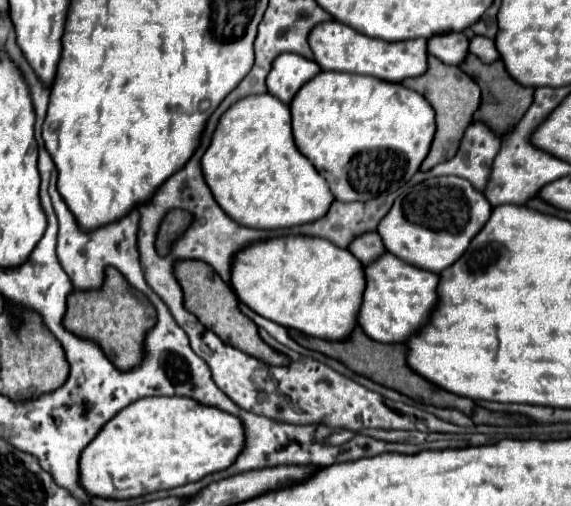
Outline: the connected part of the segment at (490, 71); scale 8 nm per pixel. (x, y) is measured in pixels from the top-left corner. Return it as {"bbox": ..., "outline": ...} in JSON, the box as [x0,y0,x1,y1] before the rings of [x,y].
{"bbox":[460,53,534,135],"outline":[[[470,53],[460,63],[460,69],[466,71],[482,89],[482,103],[480,103],[480,109],[474,113],[474,121],[490,123],[494,127],[494,131],[498,131],[500,135],[504,135],[508,129],[512,129],[518,123],[518,117],[522,117],[526,113],[526,109],[532,105],[534,89],[528,89],[528,87],[522,87],[520,83],[514,83],[508,77],[508,73],[504,69],[504,63],[500,59],[490,63],[490,65],[486,65],[476,55]]]}

